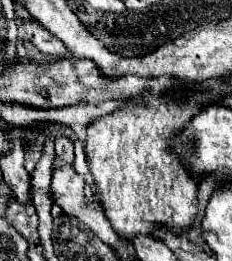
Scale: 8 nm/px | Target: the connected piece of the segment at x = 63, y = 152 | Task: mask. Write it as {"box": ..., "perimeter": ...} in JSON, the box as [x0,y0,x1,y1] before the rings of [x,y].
{"box":[54,137,74,169],"perimeter":[[[58,137],[58,139],[56,139],[56,145],[54,145],[54,151],[56,151],[54,169],[60,169],[60,167],[70,165],[70,163],[74,161],[74,145],[72,145],[70,139]]]}

